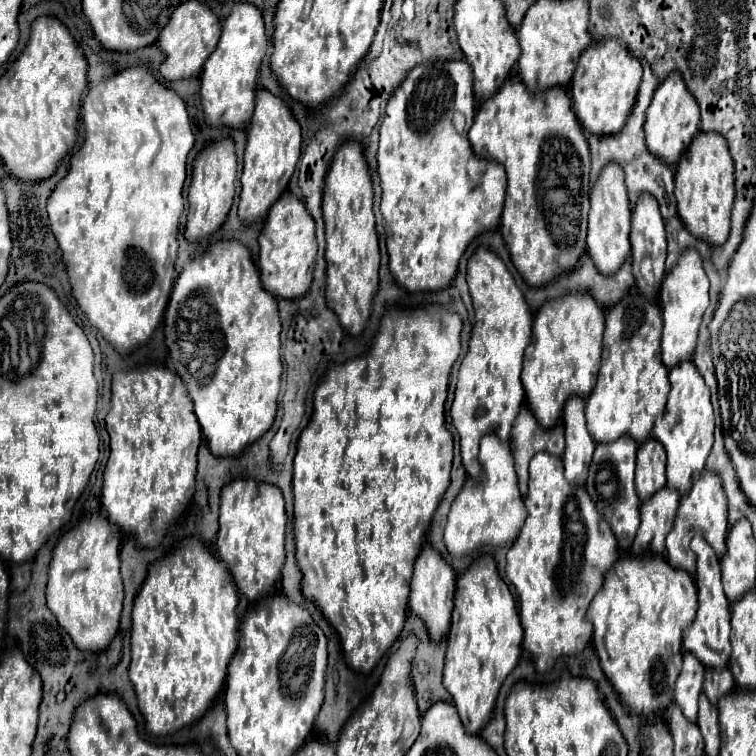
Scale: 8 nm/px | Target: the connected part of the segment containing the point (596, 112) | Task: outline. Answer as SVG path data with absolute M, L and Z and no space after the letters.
M616 41L592 43L588 49L584 49L570 87L574 113L584 125L584 129L588 129L588 133L594 135L616 135L624 127L634 107L640 81L642 81L640 61L632 57L628 49L624 49L620 43Z

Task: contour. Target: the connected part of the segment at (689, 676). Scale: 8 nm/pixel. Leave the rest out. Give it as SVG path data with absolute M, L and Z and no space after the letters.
M684 651L684 665L682 673L676 681L676 705L682 709L682 713L688 717L688 721L696 723L698 719L698 697L702 693L704 683L704 665L696 661L690 653Z

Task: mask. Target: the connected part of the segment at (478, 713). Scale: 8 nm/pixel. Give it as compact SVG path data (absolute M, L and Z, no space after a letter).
M484 555L458 577L444 665L444 687L450 691L470 735L480 735L490 721L498 691L522 655L522 637L524 629L516 601L508 585L500 579L494 559Z

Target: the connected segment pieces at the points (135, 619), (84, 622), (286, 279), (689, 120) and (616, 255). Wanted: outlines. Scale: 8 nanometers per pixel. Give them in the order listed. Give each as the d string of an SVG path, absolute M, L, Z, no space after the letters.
M192 537L182 543L170 557L156 561L142 589L136 595L132 609L132 661L128 677L134 685L138 707L146 719L148 731L168 735L198 721L214 703L226 679L226 667L238 645L238 593L228 577L224 563L216 559L208 547Z
M100 513L82 519L74 531L68 531L56 545L50 563L50 579L46 589L48 609L58 623L70 633L80 651L102 651L114 639L124 599L120 577L120 531Z
M284 193L276 205L272 205L272 213L268 213L266 225L260 235L260 279L268 293L278 299L302 299L314 279L314 261L316 261L316 235L314 221L306 209L306 205L292 193Z
M672 73L660 85L660 89L656 89L654 99L652 99L648 113L646 113L644 131L646 131L648 151L652 151L660 161L674 167L680 161L682 153L688 149L692 137L698 133L698 125L700 125L700 109L696 105L696 99L686 89L680 73Z
M608 165L608 169L600 173L596 185L590 191L588 217L588 255L604 275L616 273L622 267L622 263L630 257L630 217L632 205L624 189L624 173L620 173L618 165Z

